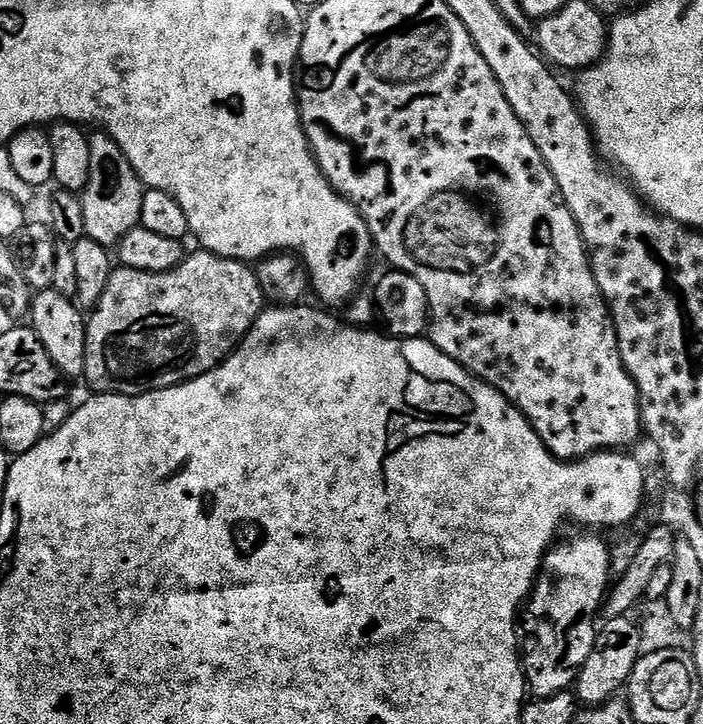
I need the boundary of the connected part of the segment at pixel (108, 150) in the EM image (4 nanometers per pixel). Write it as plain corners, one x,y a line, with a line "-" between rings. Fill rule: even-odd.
96,130
89,135
90,142
90,178
86,182
80,196
82,202
82,218
86,222
85,237
98,246
112,250
130,234
130,230
140,227
142,218
142,198
145,186
138,178
134,166
130,166
130,158
122,154
122,146
114,142
107,132

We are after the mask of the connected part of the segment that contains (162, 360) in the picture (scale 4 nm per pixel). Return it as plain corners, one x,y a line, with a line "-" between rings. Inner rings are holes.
196,250
193,256
192,253
185,255
184,260
177,268
162,274
150,274
142,270
117,267
106,286
106,294
102,294
102,298
95,308
91,309
86,320
88,333
86,334
86,370
83,379
88,380
93,393
114,396
141,396
144,392
157,392
163,388
172,388
176,384
183,384
185,380
194,380
212,368
217,368
225,358
236,351
237,346
244,341
244,335
252,329
254,322
265,307
266,299
260,289
257,273
245,261
227,260
221,256
215,256
213,252

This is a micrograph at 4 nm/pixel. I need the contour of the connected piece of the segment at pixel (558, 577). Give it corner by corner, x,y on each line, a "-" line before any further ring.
584,535
588,536
576,536
565,544
557,543
548,549
540,565
540,573
536,575
536,582
532,586
532,594
526,601
526,611
518,624
518,647
522,653
524,679
531,695
536,698
569,691
576,683
580,667
584,665
586,658
590,658
592,647
596,645
598,628
595,623
592,625
592,619
601,611
610,588
608,576
613,575
612,553
609,541
600,537
603,535

